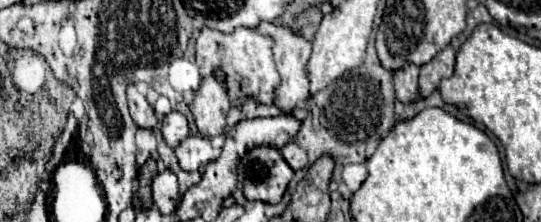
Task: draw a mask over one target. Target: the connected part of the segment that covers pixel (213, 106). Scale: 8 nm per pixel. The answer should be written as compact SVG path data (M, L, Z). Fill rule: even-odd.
M204 76L190 104L200 134L202 136L220 134L226 128L228 108L230 108L230 100L226 90L216 82L214 76Z

